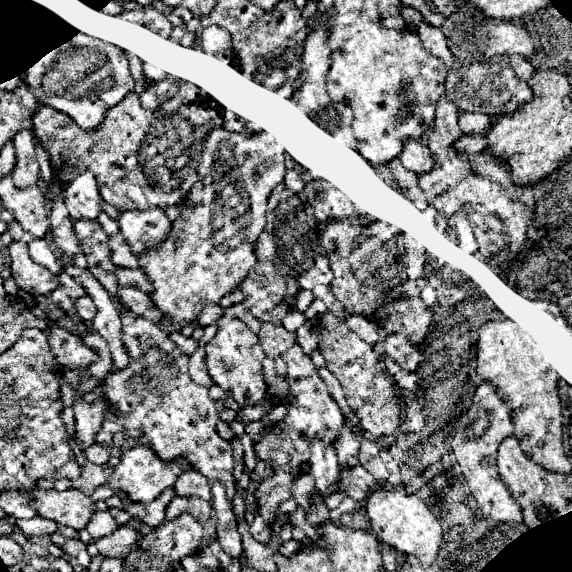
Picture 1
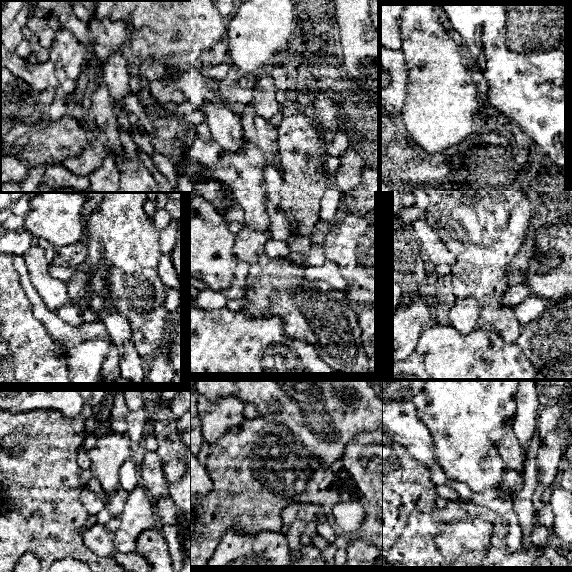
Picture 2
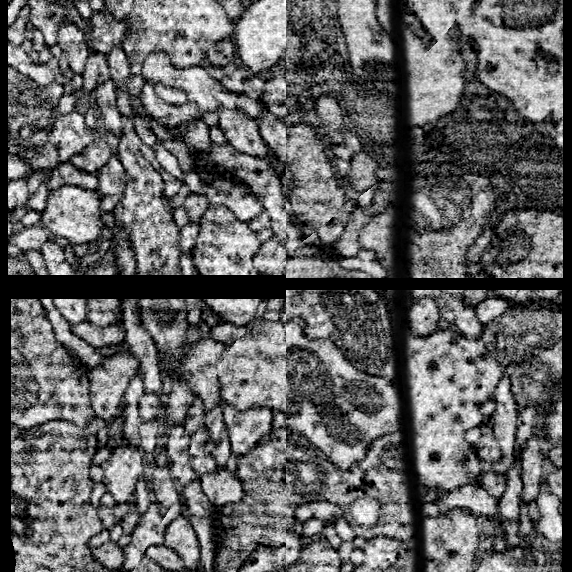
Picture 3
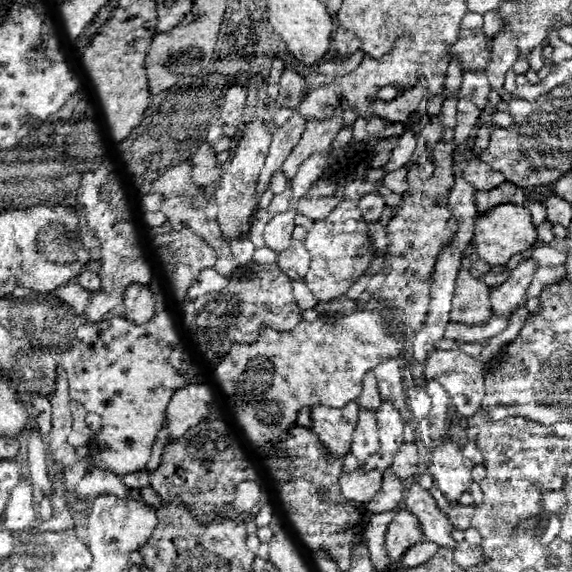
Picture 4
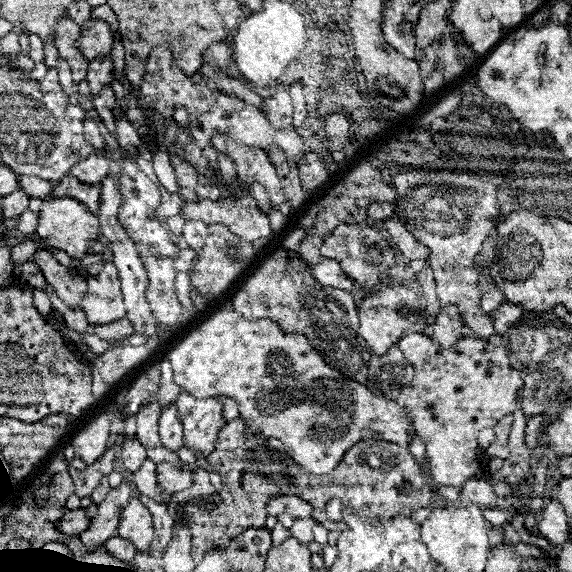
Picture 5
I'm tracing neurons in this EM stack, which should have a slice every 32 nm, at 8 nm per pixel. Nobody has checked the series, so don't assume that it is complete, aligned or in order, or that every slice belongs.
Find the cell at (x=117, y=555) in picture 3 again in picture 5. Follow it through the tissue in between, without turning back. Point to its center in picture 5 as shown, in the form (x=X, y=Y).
(x=71, y=523)

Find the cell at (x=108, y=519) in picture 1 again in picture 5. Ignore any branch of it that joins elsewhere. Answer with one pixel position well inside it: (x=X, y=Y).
(x=14, y=205)

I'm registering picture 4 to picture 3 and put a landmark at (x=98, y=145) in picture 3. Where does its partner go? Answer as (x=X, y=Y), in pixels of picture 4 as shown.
(x=475, y=163)

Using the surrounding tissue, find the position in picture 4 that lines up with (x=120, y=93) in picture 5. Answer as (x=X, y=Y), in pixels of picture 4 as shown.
(x=453, y=101)

